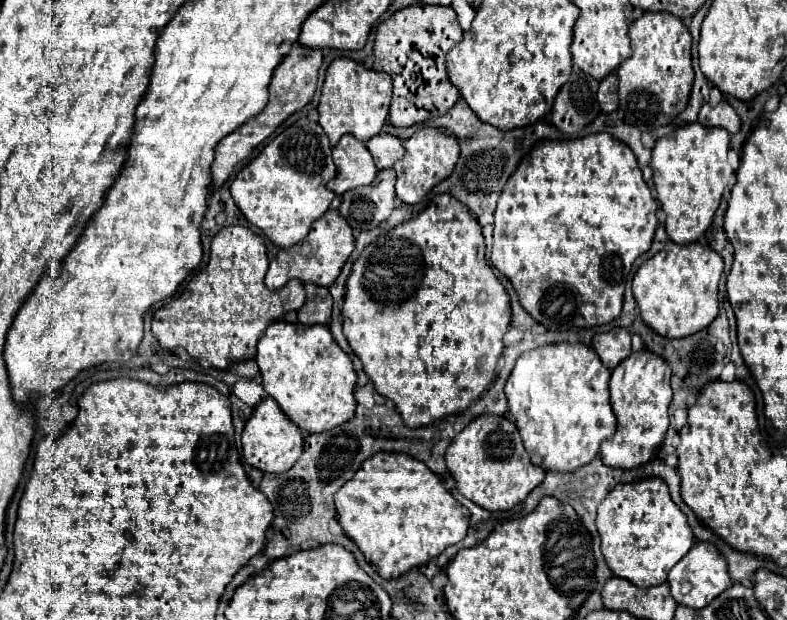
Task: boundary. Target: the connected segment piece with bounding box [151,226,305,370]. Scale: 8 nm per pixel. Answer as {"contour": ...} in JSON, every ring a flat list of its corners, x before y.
{"contour":[[225,226,211,242,211,260,209,264,183,288,179,298,167,302,153,314,151,332,159,340,161,348,175,350,177,346,185,348,193,358,203,358,215,368,225,368,233,360,251,360,257,356,257,342,265,328,279,320,289,310,299,310,305,302,305,290,301,280,287,282,281,290,271,292,265,284,265,270,269,259,263,240,245,226]]}

